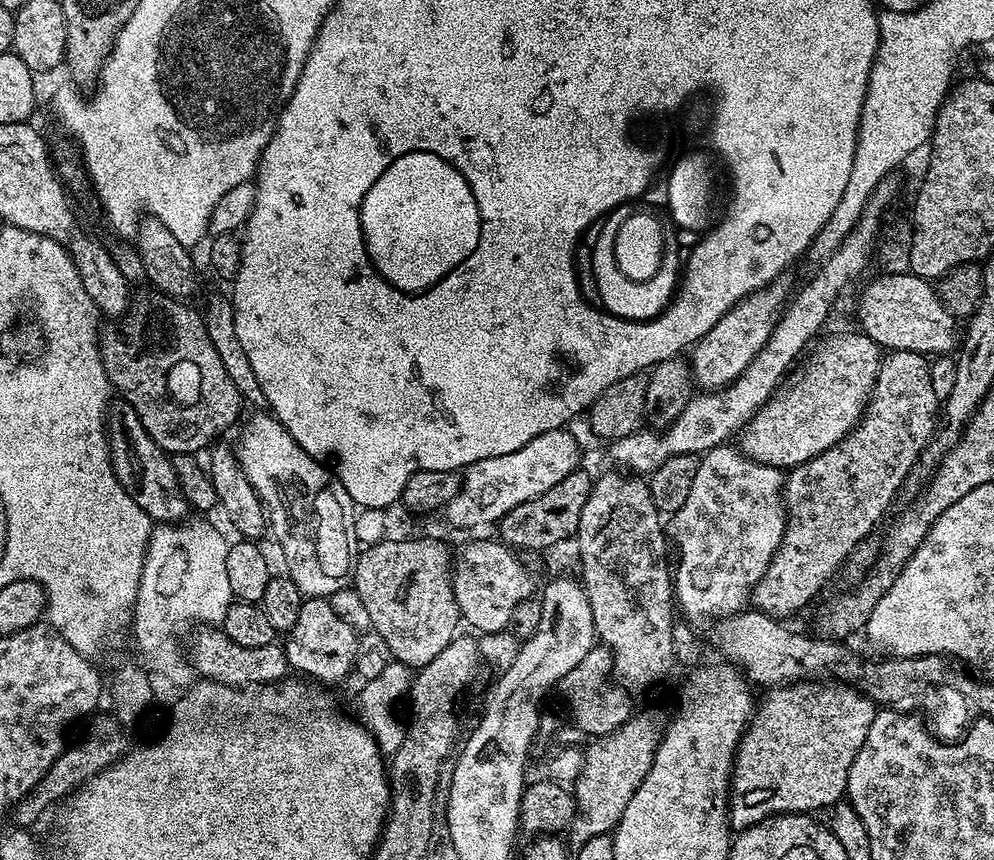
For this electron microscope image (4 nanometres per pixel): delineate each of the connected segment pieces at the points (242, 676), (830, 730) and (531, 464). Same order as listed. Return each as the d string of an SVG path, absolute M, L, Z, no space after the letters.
M209 627L205 632L208 633L198 637L196 645L190 648L190 663L199 675L201 672L204 680L237 686L259 686L274 684L289 675L288 659L279 643L251 648L234 642L234 638L230 638L219 627Z
M816 678L797 680L789 684L772 686L767 689L764 697L759 697L755 705L752 718L748 721L748 727L740 738L740 745L736 747L736 762L732 765L732 787L730 789L730 807L728 818L731 827L743 830L752 824L762 822L771 816L781 816L783 812L798 812L801 814L816 814L819 808L831 809L845 799L848 791L848 779L850 778L850 766L854 766L854 758L858 758L858 750L862 750L862 742L866 742L866 734L870 734L870 726L874 722L878 711L877 705L869 700L863 692L853 685L843 682L821 682Z
M559 428L546 434L538 434L526 446L510 454L498 454L472 464L463 473L460 492L446 506L446 513L460 528L480 528L483 524L495 525L514 506L546 494L550 486L562 482L566 474L577 471L580 464L580 444Z

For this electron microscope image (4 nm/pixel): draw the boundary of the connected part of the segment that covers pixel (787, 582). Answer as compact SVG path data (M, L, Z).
M908 349L898 350L897 352L889 351L887 355L880 361L880 369L878 370L878 378L872 387L872 394L868 398L868 404L864 408L864 415L860 417L860 422L854 426L854 430L850 430L850 434L846 434L846 438L842 438L842 442L838 442L834 446L830 446L830 450L826 450L822 455L815 456L813 460L807 460L804 464L798 464L791 469L784 478L784 511L786 513L786 523L784 526L784 537L778 546L778 550L774 554L774 558L770 562L770 566L766 570L766 574L762 574L762 578L757 584L752 585L752 602L753 605L762 612L777 619L785 619L798 610L802 609L824 586L824 583L835 574L839 568L843 569L847 565L848 557L857 548L863 540L869 539L876 528L876 523L883 518L888 512L888 507L892 504L892 499L896 496L896 491L904 484L904 479L912 472L912 467L917 467L920 455L924 449L928 447L933 439L934 433L937 431L936 416L938 420L938 401L935 398L933 387L930 382L929 357L922 355L920 352L911 352Z

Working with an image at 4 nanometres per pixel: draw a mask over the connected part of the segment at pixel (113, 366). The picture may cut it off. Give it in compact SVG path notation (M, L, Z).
M154 295L146 297L144 304L137 308L135 305L126 318L119 321L120 328L103 333L100 357L109 385L120 391L119 395L132 407L134 414L138 414L146 434L158 442L160 449L169 454L196 454L199 448L207 449L217 439L216 431L224 432L235 422L242 407L242 397L207 334L203 315L199 311L196 313L188 305L191 303L183 299Z

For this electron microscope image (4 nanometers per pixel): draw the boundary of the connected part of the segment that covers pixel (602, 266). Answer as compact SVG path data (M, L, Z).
M631 203L620 204L601 221L599 225L601 228L592 248L592 274L601 300L599 303L605 311L620 320L644 321L652 320L660 315L672 302L680 280L682 249L678 244L675 231L667 231L662 262L654 276L644 281L630 280L617 266L614 244L621 223L630 218L635 211L635 207Z

